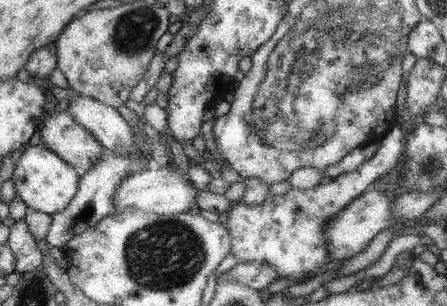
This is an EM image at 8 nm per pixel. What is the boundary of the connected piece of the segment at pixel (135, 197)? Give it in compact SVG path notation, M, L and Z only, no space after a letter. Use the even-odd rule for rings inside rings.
M163 162L158 170L146 168L126 177L114 195L114 207L118 212L137 210L159 216L178 215L198 207L196 195L198 189L190 180L187 171Z

